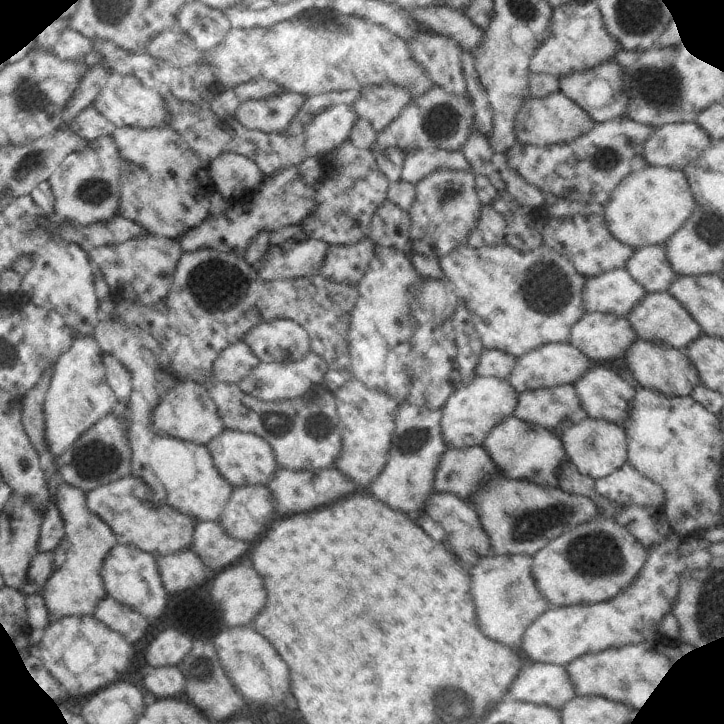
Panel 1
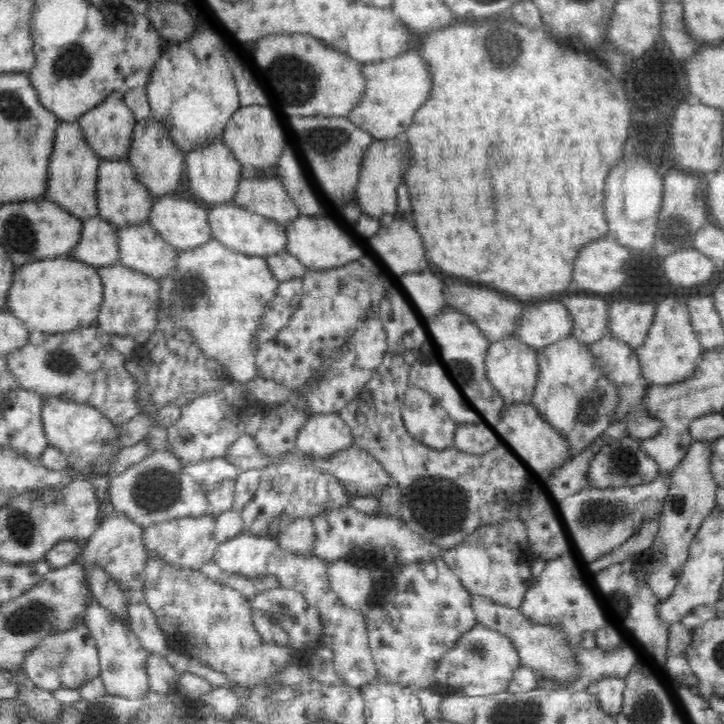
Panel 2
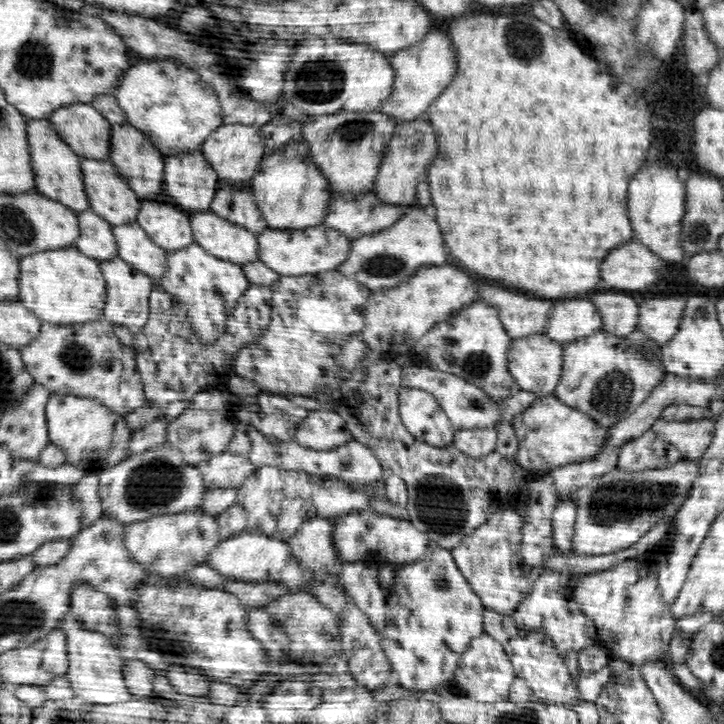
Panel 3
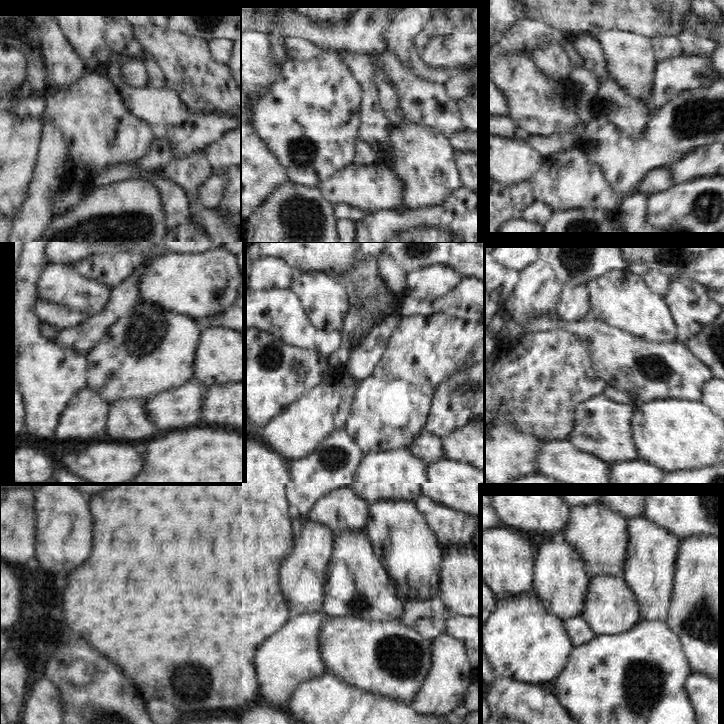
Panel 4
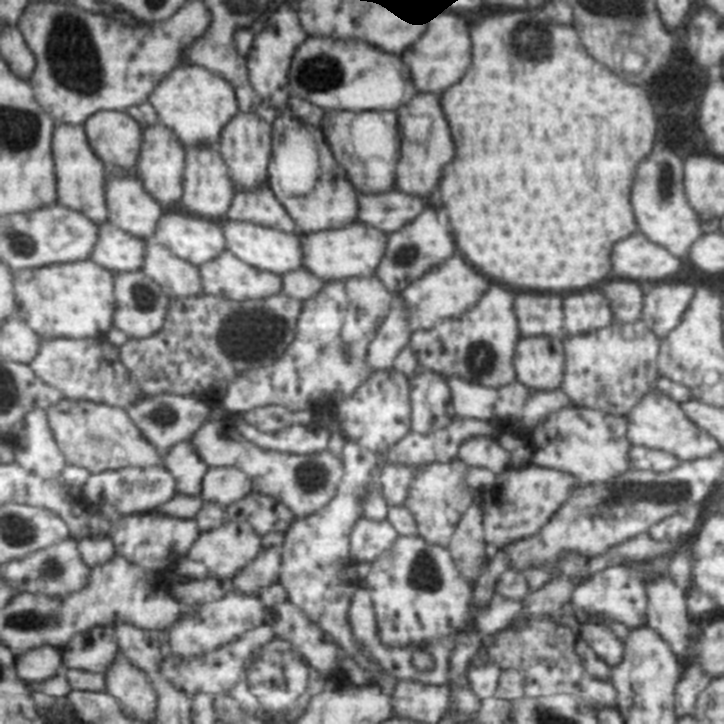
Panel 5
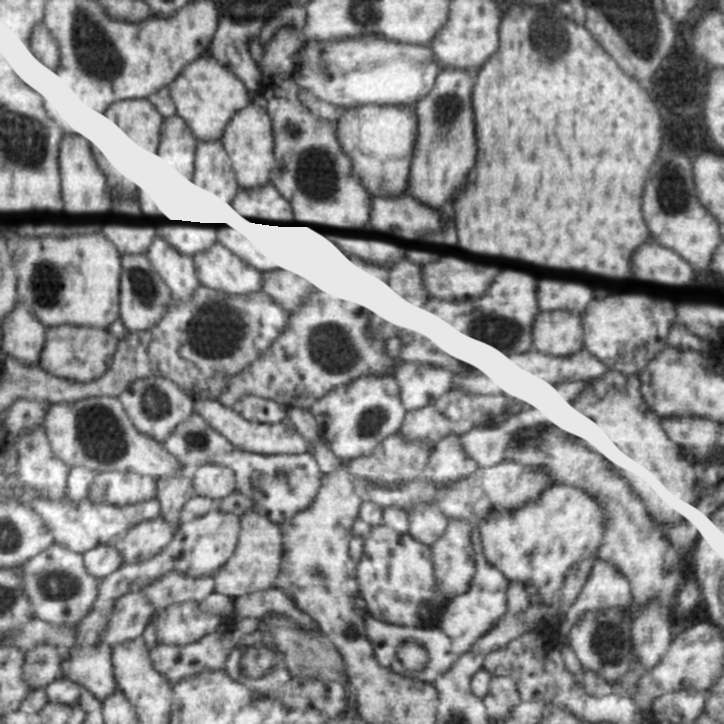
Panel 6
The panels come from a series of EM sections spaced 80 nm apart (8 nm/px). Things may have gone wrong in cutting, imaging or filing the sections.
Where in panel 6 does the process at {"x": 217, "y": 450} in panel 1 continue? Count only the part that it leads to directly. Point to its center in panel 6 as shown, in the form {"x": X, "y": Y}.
{"x": 556, "y": 332}

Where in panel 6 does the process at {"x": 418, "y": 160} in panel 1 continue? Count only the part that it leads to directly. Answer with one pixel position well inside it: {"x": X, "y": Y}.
{"x": 211, "y": 481}

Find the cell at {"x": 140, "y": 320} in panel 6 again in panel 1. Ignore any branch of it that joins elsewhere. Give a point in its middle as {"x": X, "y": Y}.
{"x": 585, "y": 240}

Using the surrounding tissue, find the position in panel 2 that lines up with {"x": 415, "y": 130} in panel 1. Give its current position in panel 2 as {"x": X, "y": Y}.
{"x": 184, "y": 502}

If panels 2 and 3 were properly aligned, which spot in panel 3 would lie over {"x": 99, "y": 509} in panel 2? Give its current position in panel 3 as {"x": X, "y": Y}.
{"x": 87, "y": 508}

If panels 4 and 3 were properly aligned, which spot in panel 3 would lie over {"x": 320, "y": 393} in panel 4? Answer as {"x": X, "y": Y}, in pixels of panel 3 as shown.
{"x": 419, "y": 326}

